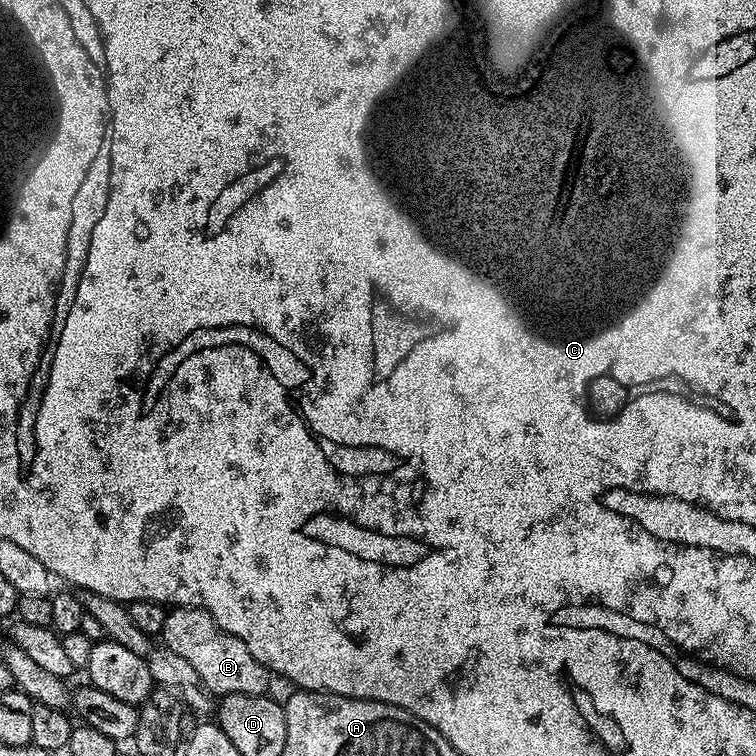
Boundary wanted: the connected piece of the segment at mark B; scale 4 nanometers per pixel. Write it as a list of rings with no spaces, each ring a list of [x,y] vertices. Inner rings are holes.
[[[173,607],[166,618],[162,644],[174,654],[182,654],[182,658],[194,666],[198,678],[202,678],[209,693],[217,697],[223,698],[230,694],[262,696],[269,691],[268,669],[258,662],[258,658],[254,658],[254,654],[250,654],[250,650],[246,650],[246,642],[222,630],[222,626],[218,626],[218,622],[214,622],[214,618],[203,608]]]

